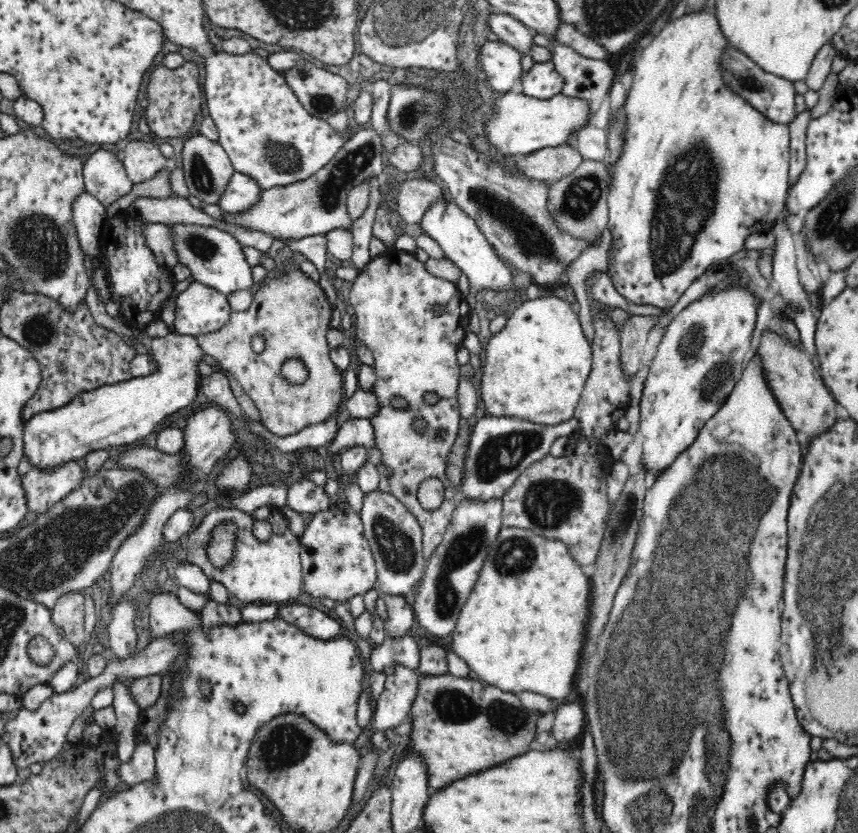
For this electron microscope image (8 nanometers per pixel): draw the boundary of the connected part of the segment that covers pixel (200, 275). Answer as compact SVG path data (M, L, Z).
M182 223L170 225L170 228L178 262L188 267L195 281L226 296L240 289L254 290L251 264L244 257L243 247L227 228Z

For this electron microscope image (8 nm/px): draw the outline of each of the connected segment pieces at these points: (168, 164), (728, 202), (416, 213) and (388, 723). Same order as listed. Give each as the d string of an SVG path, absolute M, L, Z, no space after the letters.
M151 140L131 141L124 148L123 165L127 178L138 185L153 180L161 171L176 169L174 157L165 158Z
M710 4L710 9L706 9L706 8L704 8L704 10L700 10L700 12L697 12L697 10L696 10L696 12L690 12L690 13L688 13L688 14L684 14L684 15L683 15L683 16L681 16L681 17L679 17L679 18L677 18L677 19L675 19L675 20L673 20L673 21L670 21L670 22L669 22L669 23L668 23L668 24L667 24L667 25L666 25L666 26L665 26L665 27L664 27L664 28L662 28L662 30L660 30L660 34L658 34L658 36L656 36L656 37L655 37L655 38L654 38L654 39L653 39L653 40L652 40L652 42L651 42L651 43L650 43L650 45L649 45L649 46L647 46L647 47L645 47L645 48L644 48L644 49L643 49L643 50L642 50L642 52L640 52L640 56L638 56L638 60L636 60L636 62L634 62L634 63L633 63L633 69L634 69L634 76L633 76L633 80L632 80L632 85L631 85L631 86L630 86L630 89L629 89L629 90L627 90L627 97L626 97L626 98L625 98L625 102L624 102L624 104L623 104L623 105L622 105L622 109L623 109L623 111L624 111L624 112L625 112L625 114L626 114L626 122L625 122L625 133L624 133L624 144L623 144L623 145L622 145L622 152L621 152L621 153L620 153L620 156L619 156L619 157L618 157L618 160L617 160L617 163L616 163L616 164L615 164L615 165L614 165L614 168L611 168L611 169L610 169L610 170L612 170L612 172L611 172L611 182L610 182L610 191L608 191L608 209L609 209L609 219L608 219L608 222L607 222L607 227L608 227L608 228L609 228L609 229L610 229L610 234L611 234L611 235L612 235L612 243L611 243L611 244L610 244L610 246L609 246L609 251L608 251L608 252L607 252L607 259L608 259L608 270L607 270L607 275L608 275L608 276L609 276L609 277L610 277L610 280L611 280L611 281L612 281L612 284L613 284L613 285L614 285L614 288L616 288L616 290L617 290L617 291L618 291L618 292L619 292L619 293L620 293L620 294L621 294L621 296L624 296L624 298L626 298L626 300L628 300L628 302L632 302L632 303L634 303L634 304L636 304L636 305L650 305L650 306L655 306L655 307L656 307L656 308L659 308L659 309L666 309L666 308L671 308L671 307L673 307L673 306L674 306L674 305L675 305L675 304L676 304L676 302L677 302L677 300L678 300L678 299L679 299L679 298L680 298L680 296L682 296L682 294L684 294L684 291L685 291L685 290L686 290L686 289L687 289L687 288L688 288L688 286L690 286L690 284L692 284L692 282L694 282L694 280L696 280L696 279L697 279L697 278L698 278L698 277L700 277L700 276L702 276L702 274L704 274L704 272L706 272L706 271L707 271L707 270L711 270L711 269L713 269L713 268L714 268L714 267L719 267L719 266L720 266L720 265L725 265L725 263L726 263L726 260L728 260L728 258L730 258L730 256L734 256L734 254L736 254L736 252L742 252L742 250L744 250L744 249L745 249L745 248L744 248L744 244L745 244L745 242L746 242L746 239L747 239L747 238L748 238L748 236L750 236L750 235L751 235L751 234L754 234L754 233L764 233L764 232L765 232L765 233L766 233L766 232L768 232L768 231L770 231L770 230L771 230L771 228L772 228L772 227L773 227L773 226L774 226L774 225L775 225L775 224L776 224L776 218L778 218L778 214L780 214L780 211L782 211L782 210L783 210L783 207L784 207L784 206L785 206L785 203L786 203L786 202L787 202L787 194L788 194L788 192L789 192L789 158L790 158L790 145L789 145L789 142L790 142L790 133L789 133L789 132L790 132L790 129L789 129L789 125L787 125L787 124L778 124L778 123L776 123L776 122L772 122L772 121L771 121L771 120L770 120L770 119L769 119L769 118L768 118L768 117L766 117L766 116L764 116L764 115L762 115L762 114L761 114L761 112L760 112L760 111L759 111L759 110L756 110L756 109L755 109L755 108L754 108L754 107L753 107L753 106L752 106L752 105L751 105L751 104L748 104L748 103L747 103L747 101L746 101L746 100L744 100L744 99L743 99L743 96L740 96L740 95L739 95L739 94L736 94L736 93L735 93L735 92L732 92L732 89L731 89L731 88L728 88L728 87L727 87L727 85L725 85L725 84L724 84L724 83L723 83L723 68L721 68L721 56L722 56L722 55L723 55L723 50L724 50L724 49L725 49L725 48L726 48L726 47L730 47L730 44L729 44L729 42L728 42L728 39L727 39L727 38L726 38L726 37L725 37L725 36L724 36L724 35L723 35L723 34L722 34L722 31L721 31L721 28L720 28L720 25L719 25L719 22L718 22L718 19L717 19L717 18L716 18L716 17L715 17L715 13L714 13L714 11L713 11L713 10L711 10L711 4Z
M406 179L398 186L396 198L396 212L406 224L421 223L422 216L436 200L445 196L444 188L439 182L420 179Z
M394 664L394 672L386 676L384 691L373 712L371 720L375 730L384 731L407 720L420 686L420 675L402 664Z

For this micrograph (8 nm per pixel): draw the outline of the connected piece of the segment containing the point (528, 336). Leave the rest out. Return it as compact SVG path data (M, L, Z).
M554 295L525 301L518 306L500 332L493 334L485 349L480 394L486 416L506 416L534 424L560 424L574 417L577 404L592 368L592 347L584 337L578 314L568 301Z

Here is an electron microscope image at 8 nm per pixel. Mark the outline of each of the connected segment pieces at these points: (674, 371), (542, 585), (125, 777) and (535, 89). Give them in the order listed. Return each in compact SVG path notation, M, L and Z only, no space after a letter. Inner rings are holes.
M729 285L723 291L707 291L698 300L684 308L666 327L658 351L654 356L643 384L640 408L640 420L635 429L644 438L641 462L647 470L649 482L654 481L681 452L688 449L696 440L700 428L720 410L727 396L733 391L736 383L754 352L752 334L756 328L755 288L750 286Z
M502 527L499 535L491 546L491 550L484 560L481 568L479 579L474 583L471 594L468 595L467 603L460 611L459 619L456 621L452 635L452 651L466 662L476 679L484 684L498 688L504 692L519 694L522 691L536 692L536 694L544 694L548 698L555 700L556 703L568 698L574 692L574 674L576 674L576 666L578 666L578 658L580 658L580 648L584 642L584 628L586 628L586 620L588 620L588 602L590 602L590 582L588 576L578 568L578 563L572 560L569 550L561 540L547 539L537 535L528 529L520 529L516 527Z
M146 739L135 741L132 758L119 764L117 775L123 783L130 786L148 782L156 774L155 760L155 748Z
M551 61L535 62L527 72L522 71L518 90L526 96L550 100L564 88L564 77L556 71Z

